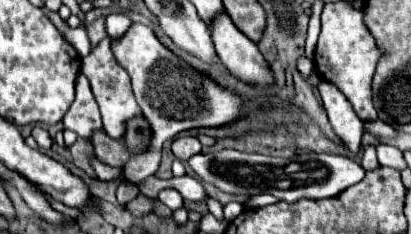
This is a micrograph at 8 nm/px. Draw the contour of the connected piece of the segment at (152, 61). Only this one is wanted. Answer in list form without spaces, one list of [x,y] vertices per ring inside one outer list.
[[[134,23],[122,37],[112,39],[112,53],[116,55],[116,61],[120,61],[122,67],[128,71],[136,101],[154,131],[148,151],[132,157],[126,163],[126,179],[130,183],[142,183],[146,177],[156,173],[160,165],[160,149],[166,139],[172,139],[180,131],[188,131],[194,127],[226,125],[240,115],[240,97],[226,89],[220,89],[188,63],[182,63],[182,59],[178,59],[170,49],[164,49],[164,45],[146,25]]]

